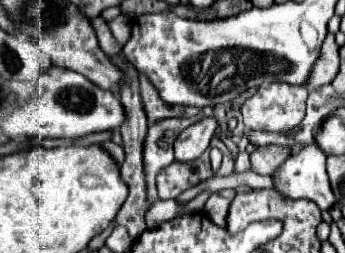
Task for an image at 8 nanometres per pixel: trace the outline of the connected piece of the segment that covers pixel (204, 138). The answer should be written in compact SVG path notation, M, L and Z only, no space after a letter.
M205 117L195 125L187 127L175 141L175 159L177 161L195 161L213 139L217 127L215 117Z

